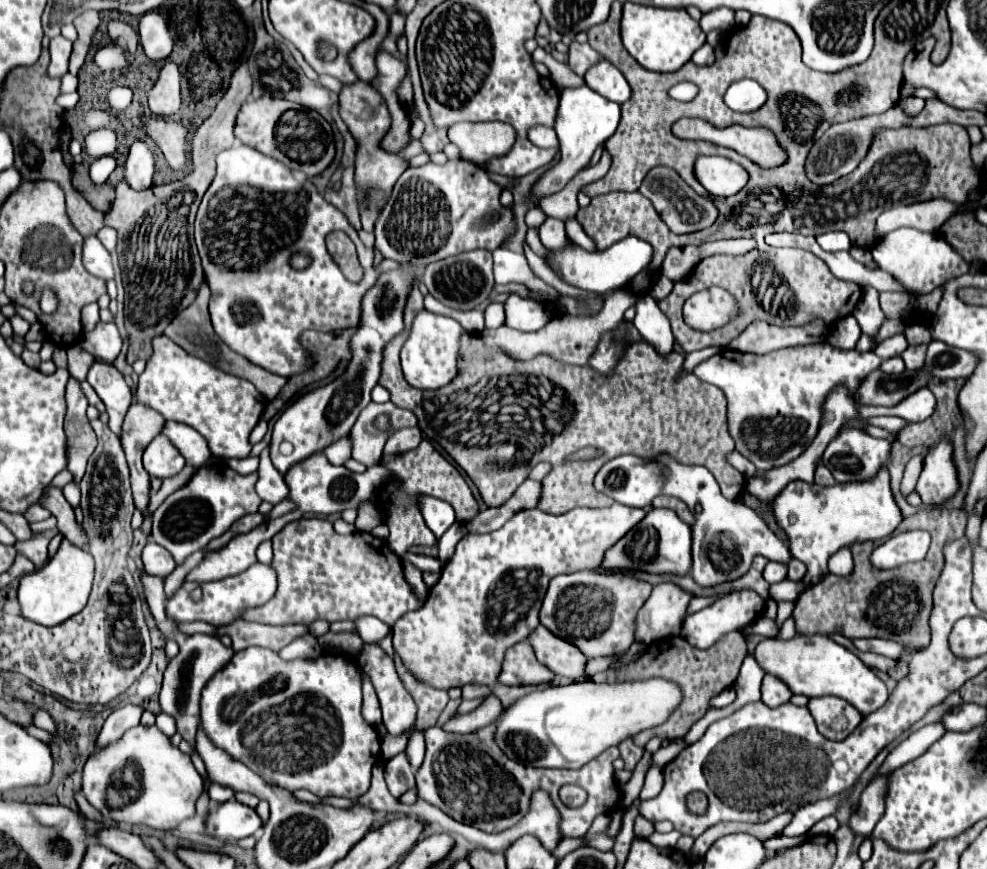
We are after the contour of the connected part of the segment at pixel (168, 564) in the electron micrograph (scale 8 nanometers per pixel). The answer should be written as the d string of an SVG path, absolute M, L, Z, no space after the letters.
M154 542L146 544L146 548L142 552L142 564L144 564L144 570L154 576L168 576L176 568L176 562L168 554L168 550L164 550L162 546L158 546Z

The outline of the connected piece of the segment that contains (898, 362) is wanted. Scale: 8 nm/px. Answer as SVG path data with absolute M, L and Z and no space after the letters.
M896 356L896 358L890 358L890 360L884 360L882 362L882 366L880 366L886 374L900 374L900 372L904 372L905 364L904 360L900 358L900 356Z

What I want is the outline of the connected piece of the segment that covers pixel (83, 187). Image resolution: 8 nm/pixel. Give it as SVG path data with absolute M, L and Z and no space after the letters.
M118 166L114 170L114 174L110 176L110 180L104 186L96 186L92 180L90 182L72 182L74 188L100 212L106 212L112 206L112 198L114 198L114 186L118 180L122 180L122 166Z

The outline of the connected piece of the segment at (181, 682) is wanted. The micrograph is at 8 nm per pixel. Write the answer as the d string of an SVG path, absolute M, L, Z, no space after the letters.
M174 626L174 640L180 646L180 654L168 662L168 668L164 672L164 684L160 692L160 706L166 714L176 718L178 732L184 740L188 740L194 746L196 726L200 724L200 692L206 686L206 682L222 670L234 656L232 648L226 648L216 636L208 634L182 634L178 626Z

